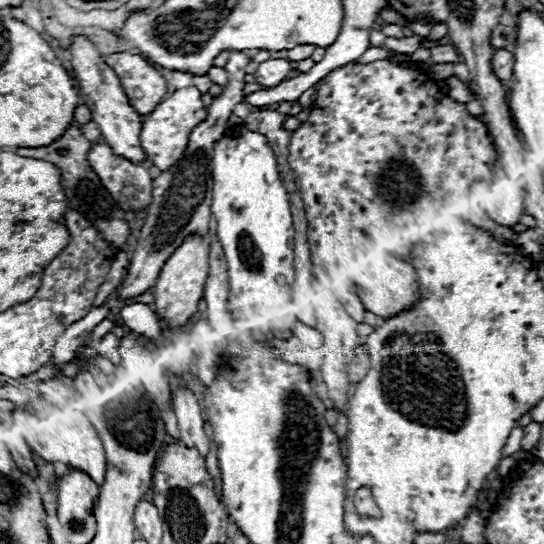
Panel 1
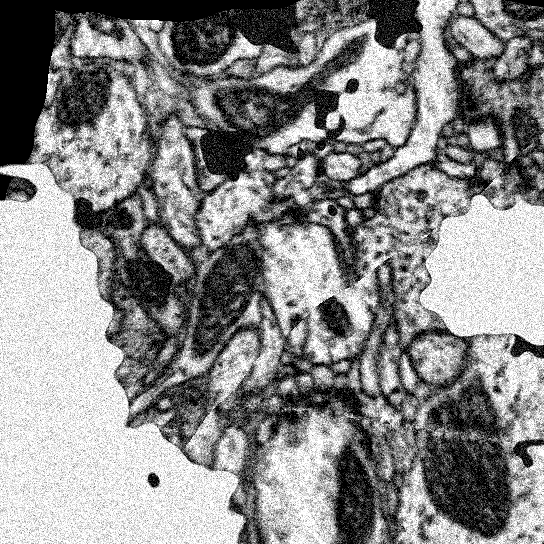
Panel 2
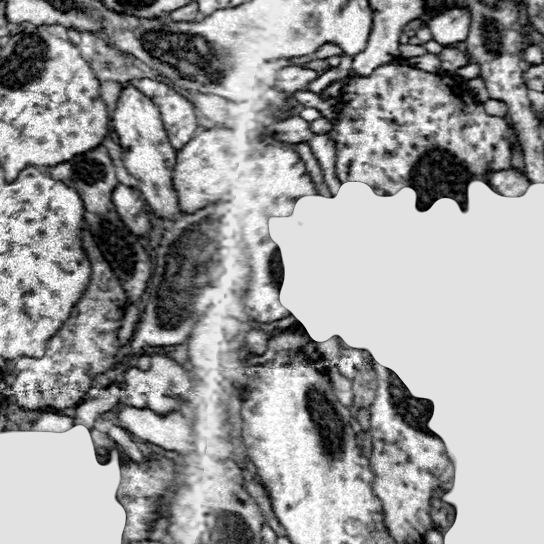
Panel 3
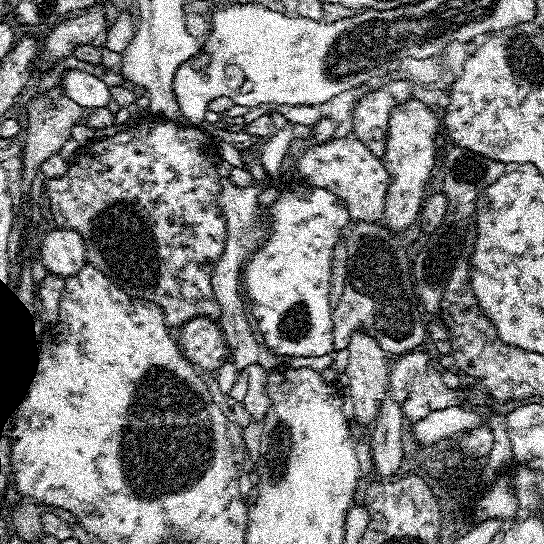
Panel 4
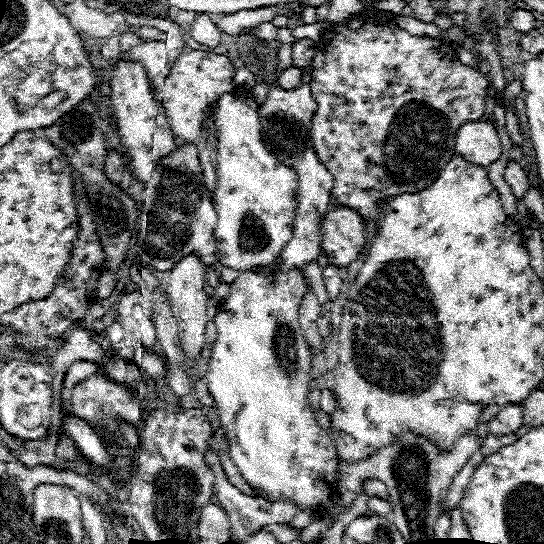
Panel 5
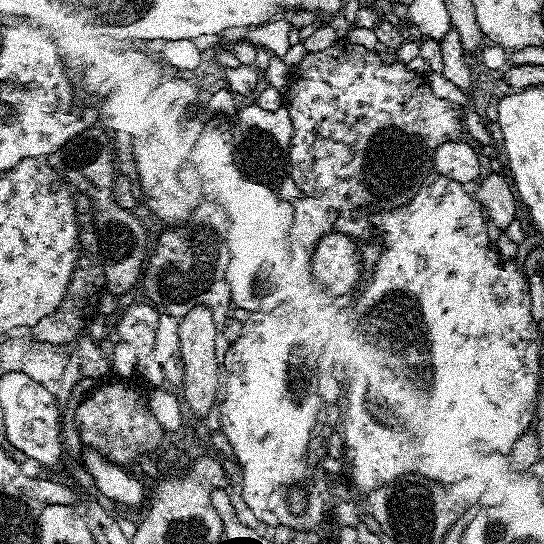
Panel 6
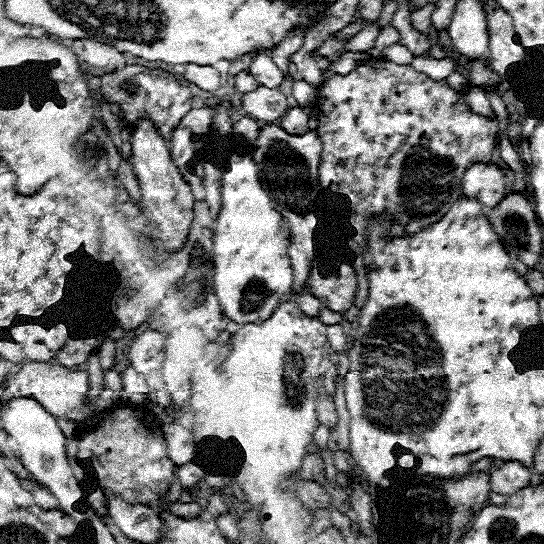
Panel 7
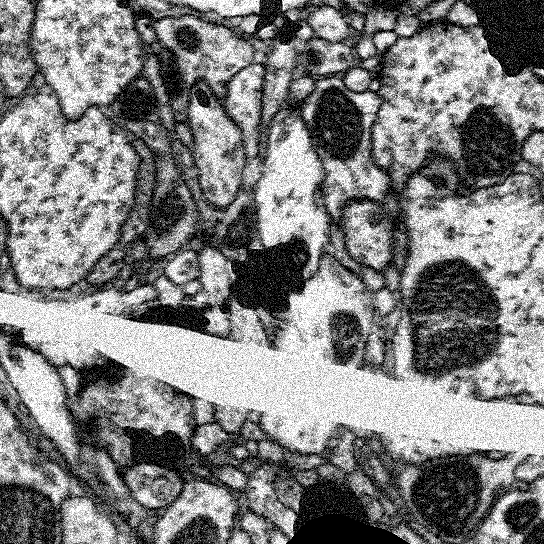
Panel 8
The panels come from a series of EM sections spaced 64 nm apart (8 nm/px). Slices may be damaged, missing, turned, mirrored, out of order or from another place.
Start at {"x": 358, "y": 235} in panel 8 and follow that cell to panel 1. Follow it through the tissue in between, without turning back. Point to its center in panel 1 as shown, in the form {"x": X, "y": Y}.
{"x": 385, "y": 286}

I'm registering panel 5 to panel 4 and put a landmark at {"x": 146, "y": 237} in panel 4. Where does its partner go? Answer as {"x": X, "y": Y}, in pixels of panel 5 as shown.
{"x": 389, "y": 141}

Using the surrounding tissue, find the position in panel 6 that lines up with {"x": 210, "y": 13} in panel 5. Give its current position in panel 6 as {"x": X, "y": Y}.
{"x": 191, "y": 40}

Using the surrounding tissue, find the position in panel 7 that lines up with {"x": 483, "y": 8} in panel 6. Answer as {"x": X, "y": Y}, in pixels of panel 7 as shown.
{"x": 520, "y": 23}

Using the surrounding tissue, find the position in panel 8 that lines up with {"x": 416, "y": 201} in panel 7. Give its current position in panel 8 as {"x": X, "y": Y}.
{"x": 473, "y": 170}

